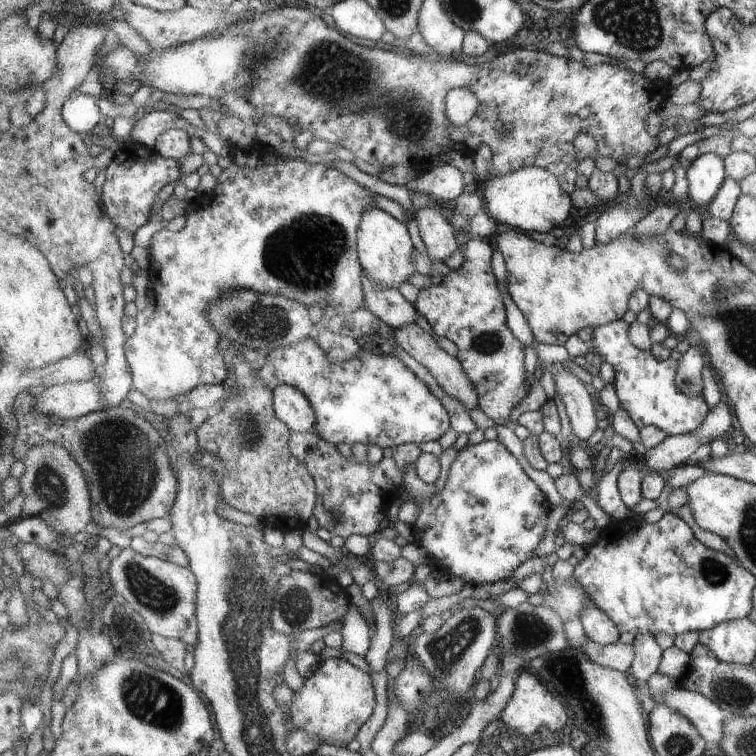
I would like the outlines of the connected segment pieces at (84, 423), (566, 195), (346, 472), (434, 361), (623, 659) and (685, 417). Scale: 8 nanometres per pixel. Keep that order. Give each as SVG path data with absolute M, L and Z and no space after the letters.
M22 391L15 400L14 410L15 410L15 418L18 422L17 432L16 432L16 442L14 448L11 453L14 458L27 463L27 455L34 449L40 448L43 442L49 443L58 443L62 445L64 448L69 450L69 453L76 459L76 462L81 466L81 469L84 471L84 476L88 481L89 491L93 494L93 517L94 521L98 521L99 514L103 512L103 514L109 514L109 512L116 512L121 516L121 518L132 518L135 524L139 524L139 522L143 521L151 521L152 519L163 519L171 514L171 510L174 506L174 503L177 499L177 494L180 491L180 478L176 474L177 470L173 470L173 466L171 466L171 460L169 460L169 444L168 440L165 436L161 436L155 428L153 428L153 424L149 422L149 420L145 420L145 418L141 418L137 412L133 412L133 410L127 410L127 408L109 408L104 409L103 411L93 412L89 415L83 416L79 419L68 419L68 418L57 418L57 415L45 415L39 413L35 408L36 400L35 397L31 396L29 392Z
M525 166L519 171L504 176L491 176L479 184L478 191L485 202L487 212L492 215L494 221L507 224L523 233L549 233L560 225L567 227L577 214L571 193L565 190L555 174L543 167Z
M290 432L289 449L308 467L318 495L314 517L319 526L332 536L347 540L354 535L375 538L385 527L389 507L402 498L405 488L402 471L393 456L382 458L378 464L357 462L353 456L345 458L336 447L329 445L317 433Z
M407 324L402 328L395 329L394 333L395 341L408 353L411 354L418 362L421 362L430 372L435 376L435 379L445 388L445 392L450 396L453 396L456 400L459 400L466 408L467 411L473 410L473 408L479 407L479 396L477 388L473 385L473 382L468 378L465 373L461 362L456 356L447 354L437 338L430 334L427 334L423 328L417 326L417 324Z
M591 640L588 644L582 644L577 649L582 649L598 666L616 669L628 673L631 663L636 660L636 649L627 644L599 645Z
M617 320L594 329L591 346L594 353L599 354L602 362L611 364L616 371L614 386L622 408L633 420L636 427L654 425L668 436L697 433L707 422L712 412L709 404L702 396L686 396L675 385L677 368L675 360L657 360L649 351L639 350L629 340L629 324L625 320Z

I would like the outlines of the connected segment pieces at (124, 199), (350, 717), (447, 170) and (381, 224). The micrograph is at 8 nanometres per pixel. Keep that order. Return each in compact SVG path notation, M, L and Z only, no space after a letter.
M134 141L119 143L115 152L113 163L106 169L106 181L100 196L116 226L133 236L141 226L154 220L151 214L153 204L163 186L177 182L179 178L182 181L184 177L181 177L179 162L176 159L164 158L155 149L140 143Z
M343 658L320 660L313 675L306 680L306 684L302 687L302 690L295 693L295 699L289 706L291 714L289 726L305 730L317 740L343 740L346 743L355 740L357 732L373 716L375 706L377 706L377 694L375 694L373 678L369 675L365 670L353 666L351 662L347 662Z
M452 165L429 168L407 184L412 194L431 194L438 199L455 201L466 193L463 171Z
M371 207L365 212L357 233L357 250L361 267L364 268L363 277L368 281L398 288L415 272L411 258L417 248L407 230L406 220L401 222L377 207Z

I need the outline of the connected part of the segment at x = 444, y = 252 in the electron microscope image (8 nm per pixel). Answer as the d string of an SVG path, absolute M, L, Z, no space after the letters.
M437 207L419 209L415 211L414 218L420 228L420 236L430 261L443 263L459 249L457 231L447 223Z

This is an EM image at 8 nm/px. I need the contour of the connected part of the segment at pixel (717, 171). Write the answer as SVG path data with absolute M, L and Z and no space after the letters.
M695 153L686 174L690 183L689 202L693 202L691 207L696 211L709 207L728 176L724 158L714 153Z

